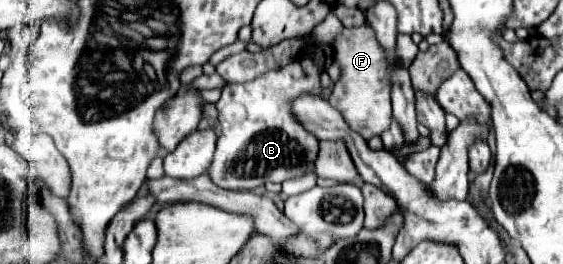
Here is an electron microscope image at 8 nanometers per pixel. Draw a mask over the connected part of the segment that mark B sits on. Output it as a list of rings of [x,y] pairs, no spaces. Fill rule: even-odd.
[[[309,55],[297,57],[283,69],[269,71],[249,83],[225,85],[221,99],[215,103],[219,111],[221,135],[209,167],[209,177],[217,187],[251,191],[267,181],[283,183],[285,179],[313,171],[319,141],[307,133],[291,115],[289,101],[301,93],[321,95],[319,67]]]

